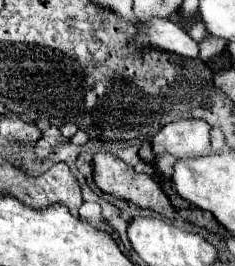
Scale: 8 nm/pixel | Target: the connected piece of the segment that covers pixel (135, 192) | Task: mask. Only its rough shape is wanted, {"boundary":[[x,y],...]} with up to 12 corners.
{"boundary":[[112,154],[92,160],[96,186],[140,208],[174,218],[152,176]]}

